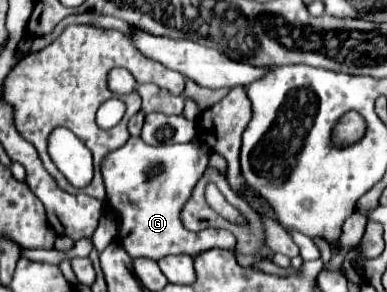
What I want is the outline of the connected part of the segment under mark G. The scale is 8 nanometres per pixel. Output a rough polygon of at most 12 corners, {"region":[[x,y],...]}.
{"region":[[130,136],[103,158],[107,206],[133,258],[235,248],[181,210],[211,153]]}

